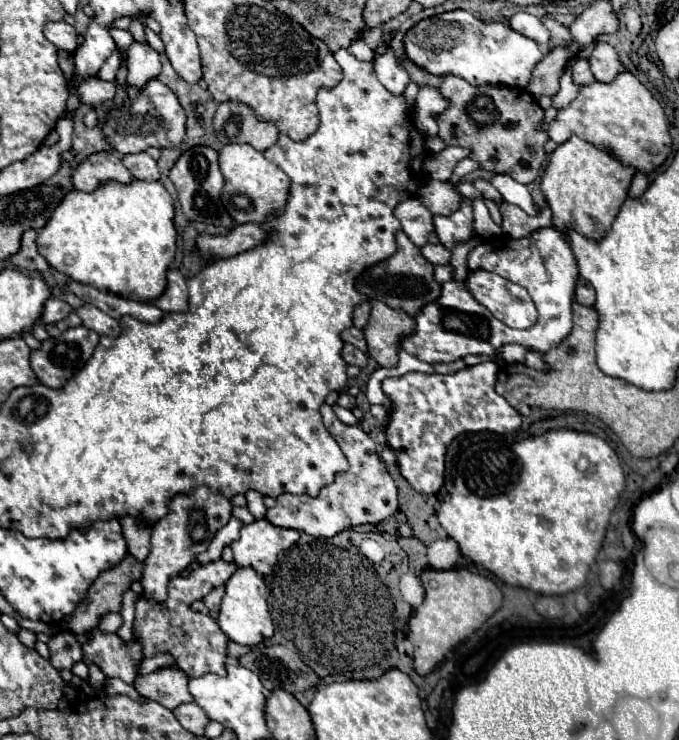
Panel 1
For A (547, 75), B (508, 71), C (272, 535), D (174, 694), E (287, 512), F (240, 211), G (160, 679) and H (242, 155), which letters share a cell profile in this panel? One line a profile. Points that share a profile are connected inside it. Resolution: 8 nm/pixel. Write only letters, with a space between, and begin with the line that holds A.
A
B
C
D G
E
F H

